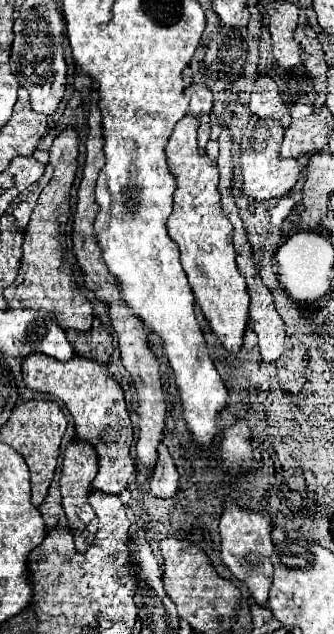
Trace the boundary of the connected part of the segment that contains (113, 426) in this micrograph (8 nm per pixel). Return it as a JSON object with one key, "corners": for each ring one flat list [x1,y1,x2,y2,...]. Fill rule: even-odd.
{"corners":[[30,354,22,360,22,374,28,388,46,392,64,402,76,422,76,436,96,448,100,456,100,470,92,486,106,494,120,494,128,486,130,476,134,476,136,464,130,456,132,422,128,418,124,392,116,378,108,374,108,368,84,356,58,362,46,354]]}

